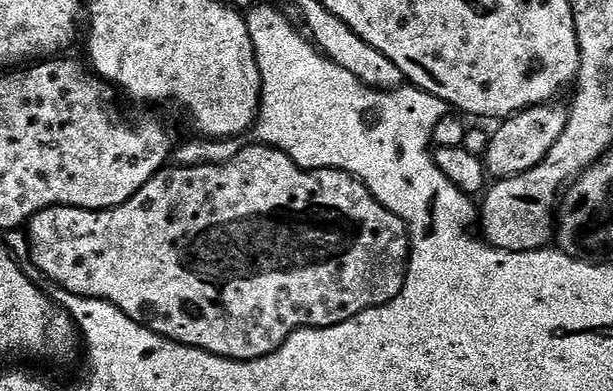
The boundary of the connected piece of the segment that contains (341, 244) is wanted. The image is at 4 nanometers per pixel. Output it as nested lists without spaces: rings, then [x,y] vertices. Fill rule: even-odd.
[[[268,145],[252,146],[243,148],[238,155],[231,156],[226,163],[205,163],[202,167],[193,167],[194,165],[169,165],[166,171],[161,171],[161,169],[154,170],[151,181],[147,181],[147,185],[143,185],[143,189],[139,189],[139,193],[135,193],[135,197],[131,197],[123,205],[112,207],[110,211],[88,211],[78,207],[60,208],[59,222],[53,226],[53,276],[55,277],[53,283],[60,290],[68,291],[71,295],[80,295],[90,299],[103,299],[111,305],[123,309],[123,313],[127,313],[127,317],[131,317],[131,321],[143,325],[146,332],[153,334],[154,331],[155,334],[162,335],[163,338],[170,339],[173,343],[182,343],[185,346],[182,348],[192,349],[194,352],[214,355],[215,357],[223,357],[224,359],[243,361],[244,363],[255,361],[256,359],[268,359],[271,353],[275,353],[275,349],[279,349],[284,345],[287,337],[291,337],[291,333],[295,333],[299,329],[339,325],[367,309],[390,303],[403,289],[405,275],[409,272],[409,229],[405,226],[403,220],[395,213],[388,211],[354,175],[349,175],[346,171],[340,171],[334,167],[319,169],[318,171],[305,171],[299,165],[295,165],[295,161],[291,161],[291,157],[287,157],[287,153],[283,153],[279,149]]]

